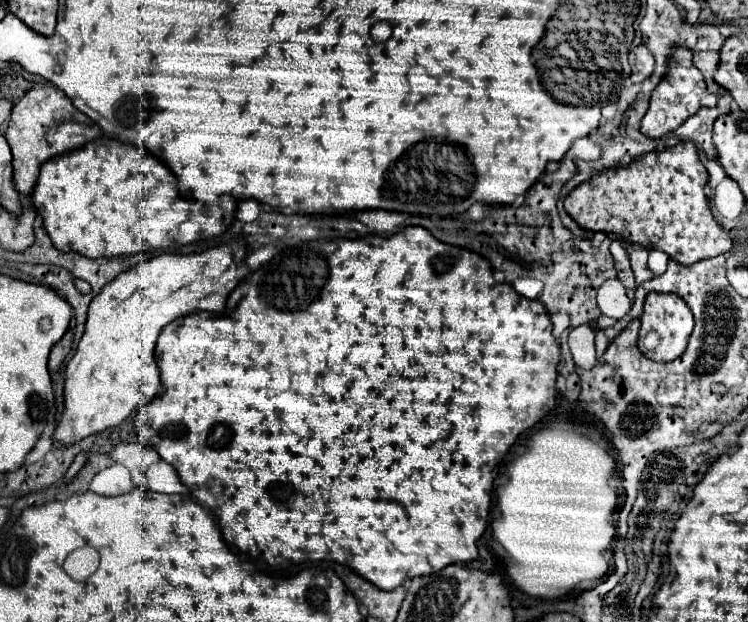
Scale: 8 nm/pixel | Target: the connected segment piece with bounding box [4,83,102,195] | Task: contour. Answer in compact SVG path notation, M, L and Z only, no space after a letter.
M34 83L34 87L26 91L26 95L14 105L10 123L4 135L14 155L12 159L14 183L18 183L18 189L22 195L28 195L36 185L36 179L44 161L50 161L52 157L80 149L82 145L100 137L102 129L90 117L78 111L72 105L72 101L66 97L66 93L62 93L56 85Z

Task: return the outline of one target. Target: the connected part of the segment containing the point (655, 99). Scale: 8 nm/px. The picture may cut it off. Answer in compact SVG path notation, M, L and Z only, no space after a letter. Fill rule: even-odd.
M674 45L668 57L668 73L662 77L658 87L652 91L650 107L642 117L642 133L650 139L660 139L672 133L688 115L694 115L700 107L714 107L718 103L718 95L708 93L706 81L702 73L692 65L692 53L686 47Z

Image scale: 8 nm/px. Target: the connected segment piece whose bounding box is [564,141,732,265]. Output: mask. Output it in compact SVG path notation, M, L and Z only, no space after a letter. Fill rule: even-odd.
M680 141L664 151L646 153L630 165L602 169L570 191L564 207L584 229L616 233L622 241L664 251L670 259L692 265L732 247L732 239L712 217L704 195L706 183L708 171L698 157L696 145Z

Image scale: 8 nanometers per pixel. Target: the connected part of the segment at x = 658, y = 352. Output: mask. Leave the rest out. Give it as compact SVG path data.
M648 293L644 301L644 313L642 313L642 327L638 337L640 351L646 353L646 357L654 361L672 361L680 357L688 345L690 333L694 329L694 317L686 301L674 293Z

